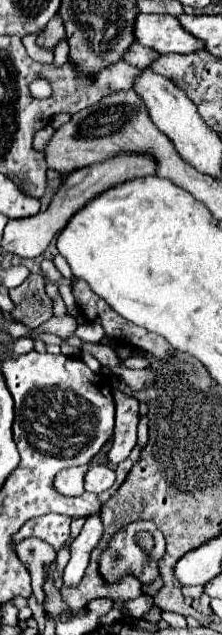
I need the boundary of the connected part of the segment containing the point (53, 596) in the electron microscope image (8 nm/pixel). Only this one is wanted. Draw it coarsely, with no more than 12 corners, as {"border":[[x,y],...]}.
{"border":[[47,569],[45,613],[57,619],[67,613],[59,591],[53,587],[53,575]]}

